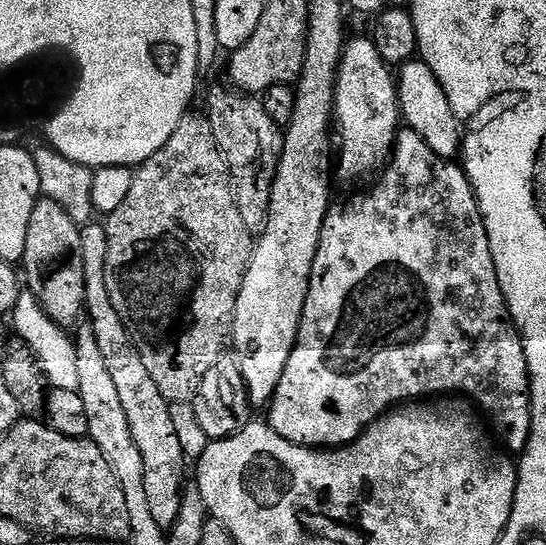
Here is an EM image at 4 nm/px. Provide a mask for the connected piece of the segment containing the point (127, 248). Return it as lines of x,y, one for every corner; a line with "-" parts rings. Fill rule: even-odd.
188,114
180,122
180,126
176,126
172,138
168,138
168,142
164,142
164,146
160,150
156,150
156,154
152,154
152,158
148,158
140,165
134,172
134,181
128,196
104,220
108,234
108,258
106,259
108,296
112,298
112,304
116,306
116,312
125,322
126,329
137,341
138,353
144,358
144,366
148,366
148,374
152,374
156,386
160,386
160,394
164,394
164,398
171,402
193,401
208,370
227,351
234,330
236,302
240,290
244,286
244,274
250,265
250,255
254,253
256,243
248,226
244,226
244,218
240,218
240,210
234,201
234,189
230,183
230,170
226,166
226,157
218,148
216,134
210,125
209,115
194,115

